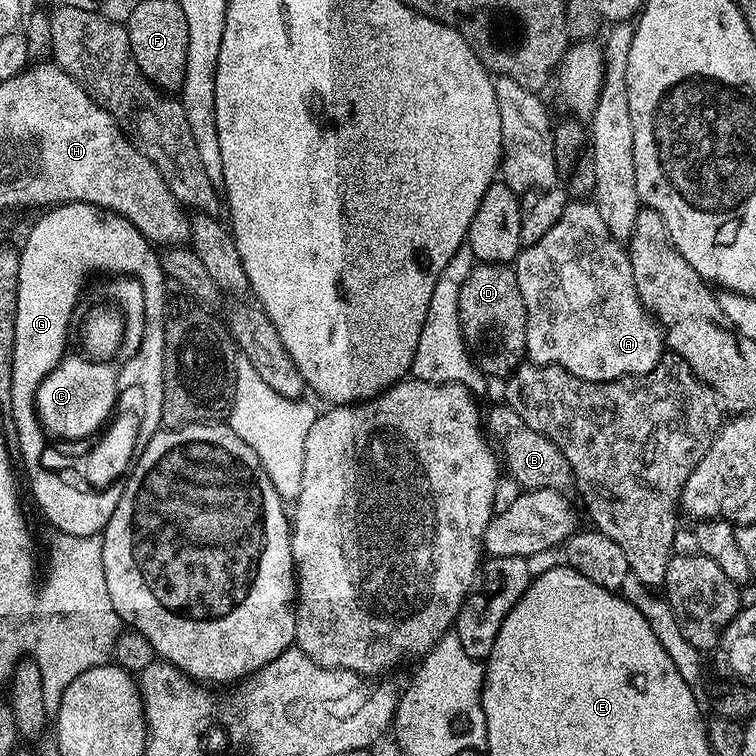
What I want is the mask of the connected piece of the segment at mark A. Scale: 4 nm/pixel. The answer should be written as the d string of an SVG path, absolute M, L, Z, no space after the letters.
M584 198L573 199L562 210L562 218L546 230L546 235L548 256L517 256L514 261L518 290L522 290L522 302L526 306L527 359L533 364L553 364L590 382L622 380L625 376L653 372L666 352L662 329L640 301L625 245L612 237L595 203Z

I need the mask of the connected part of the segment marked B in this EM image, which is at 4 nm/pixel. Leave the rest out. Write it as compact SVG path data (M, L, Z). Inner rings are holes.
M492 406L492 409L486 412L486 432L498 445L498 452L502 457L502 464L507 475L515 480L521 489L568 490L568 487L570 489L573 487L572 471L562 450L558 450L558 446L554 446L554 442L550 442L550 438L530 430L530 426L526 426L522 422L522 418L518 418L518 414L514 414L512 408ZM498 443L500 443L500 448Z

